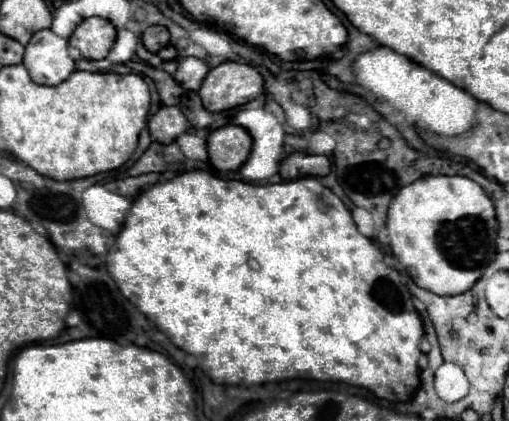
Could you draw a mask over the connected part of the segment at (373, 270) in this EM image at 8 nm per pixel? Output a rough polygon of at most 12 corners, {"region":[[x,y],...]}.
{"region":[[191,170],[107,272],[217,384],[419,386],[423,322],[319,180]]}

